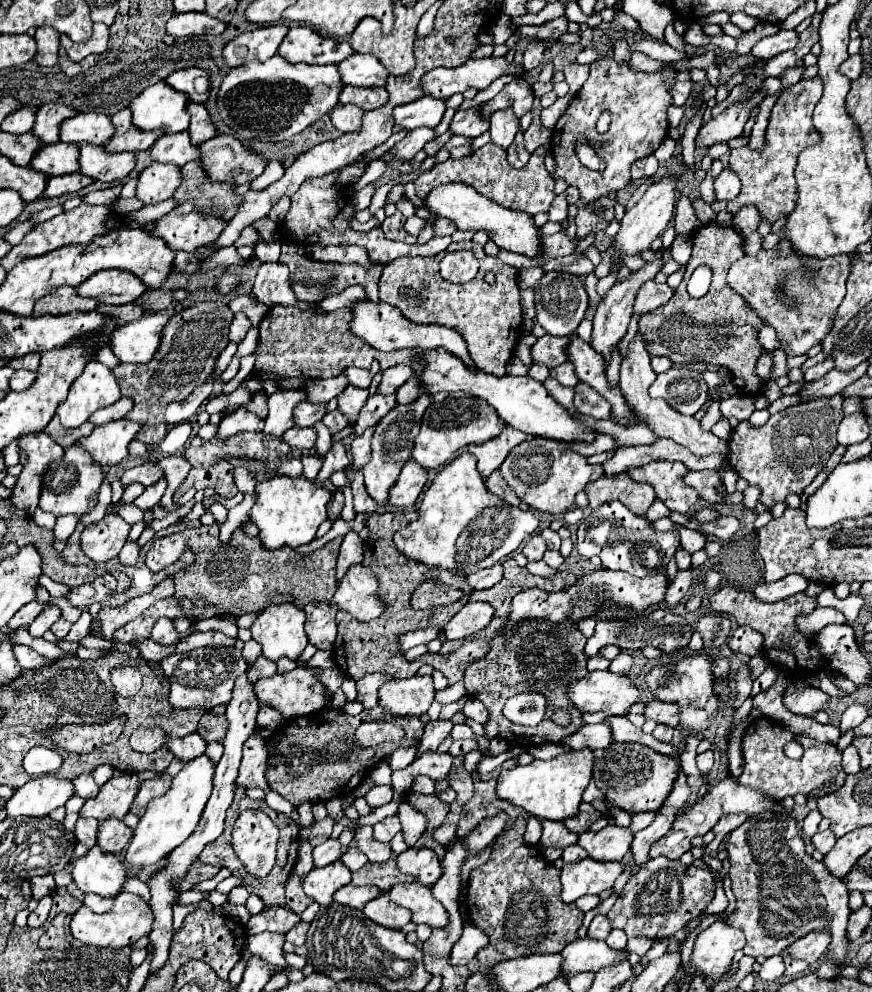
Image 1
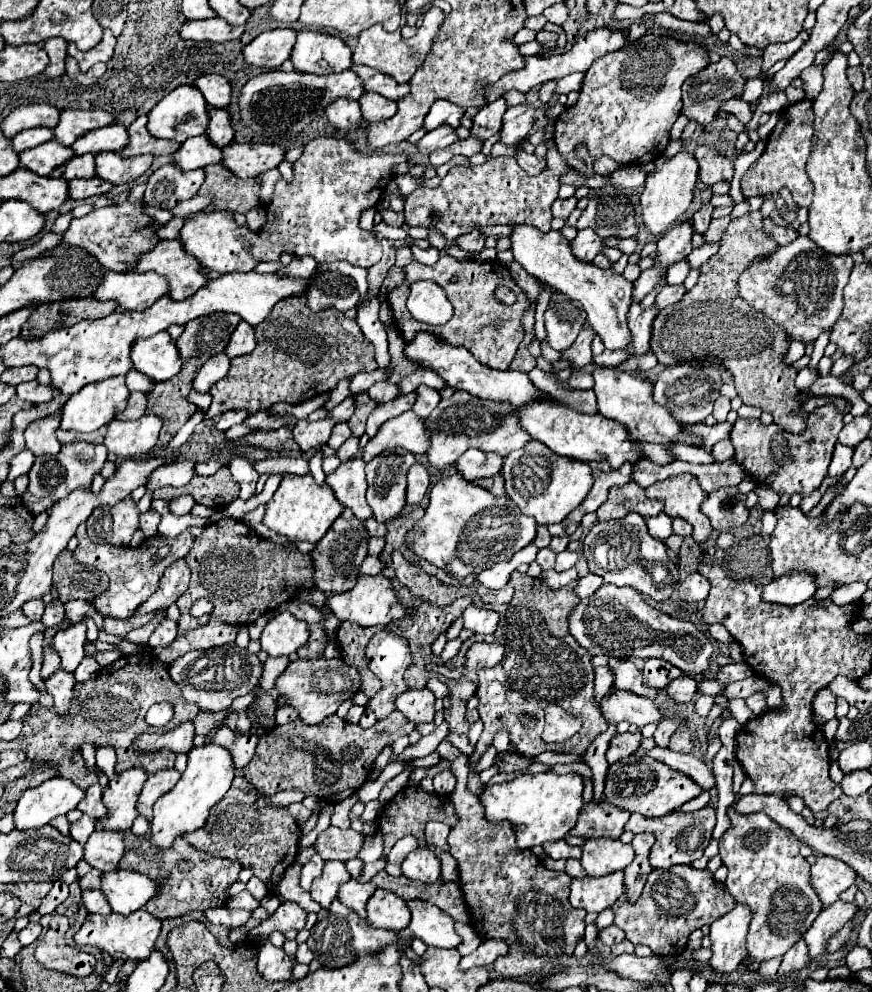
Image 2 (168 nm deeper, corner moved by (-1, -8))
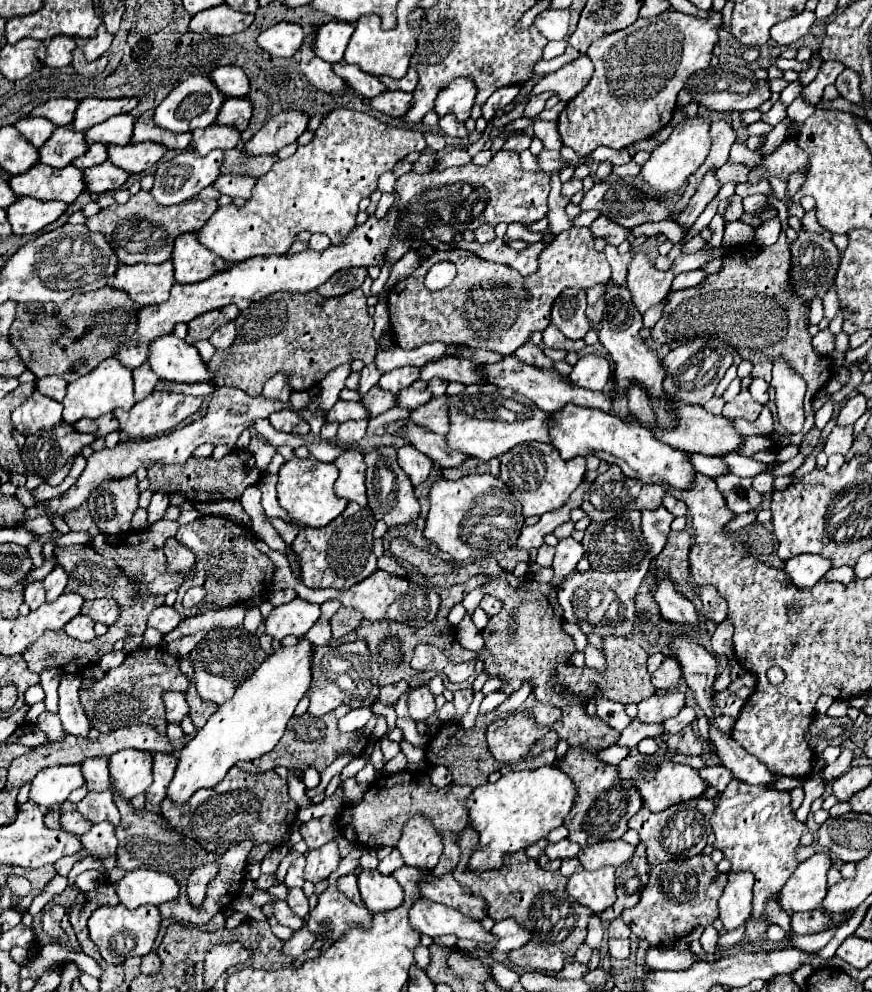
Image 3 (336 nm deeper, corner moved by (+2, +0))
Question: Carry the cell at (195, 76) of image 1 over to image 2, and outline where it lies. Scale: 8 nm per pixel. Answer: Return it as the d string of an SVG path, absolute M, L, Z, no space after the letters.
M201 75L193 81L193 87L197 87L209 107L227 107L231 99L231 85L225 77L219 75Z

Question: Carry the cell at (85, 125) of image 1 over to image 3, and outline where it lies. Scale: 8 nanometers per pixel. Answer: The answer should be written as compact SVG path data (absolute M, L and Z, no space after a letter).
M120 115L102 121L86 131L86 143L104 143L104 145L128 145L132 137L136 117L134 115Z

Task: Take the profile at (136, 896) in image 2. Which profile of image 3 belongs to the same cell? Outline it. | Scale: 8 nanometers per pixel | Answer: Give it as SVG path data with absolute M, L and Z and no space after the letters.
M152 869L130 871L116 883L120 903L128 909L142 905L162 905L174 901L180 895L180 885L172 875L164 875Z

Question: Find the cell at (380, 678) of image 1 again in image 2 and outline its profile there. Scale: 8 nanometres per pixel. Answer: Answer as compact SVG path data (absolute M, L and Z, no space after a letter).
M379 631L371 637L367 645L369 669L381 675L381 691L369 699L369 709L377 719L385 719L393 709L393 701L399 693L407 691L403 683L403 671L411 665L411 653L407 641L391 631Z

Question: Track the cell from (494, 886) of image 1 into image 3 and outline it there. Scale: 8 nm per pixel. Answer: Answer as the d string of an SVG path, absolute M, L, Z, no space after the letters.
M464 829L460 833L460 849L462 857L458 867L454 869L454 877L472 893L484 897L488 901L488 915L494 921L514 917L520 921L520 925L528 927L534 931L534 937L528 945L512 951L508 959L524 967L528 971L542 971L542 973L556 973L562 971L566 959L576 955L576 949L584 943L586 939L586 929L588 929L588 919L592 915L590 909L580 905L574 897L566 893L566 881L560 871L546 871L542 869L536 861L528 859L524 851L514 853L512 857L504 859L504 867L498 871L488 871L488 873L464 873L464 865L468 863L468 857L472 853L472 845L478 841L474 829Z

